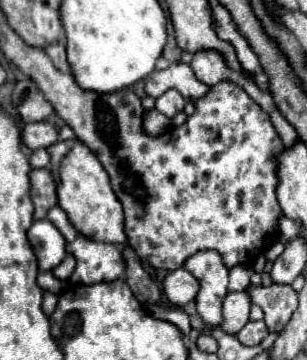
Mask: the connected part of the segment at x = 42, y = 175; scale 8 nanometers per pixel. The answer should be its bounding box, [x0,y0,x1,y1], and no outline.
[30,168,58,220]

